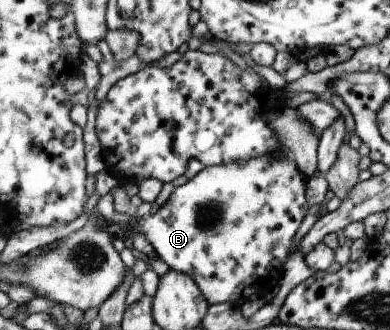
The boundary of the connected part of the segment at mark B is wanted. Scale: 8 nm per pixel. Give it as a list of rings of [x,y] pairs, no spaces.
[[[281,150],[277,154],[264,154],[254,156],[247,160],[238,160],[217,166],[205,166],[201,171],[195,174],[184,185],[177,186],[170,193],[167,201],[160,207],[154,207],[149,216],[143,216],[135,219],[133,224],[128,224],[128,230],[133,233],[141,233],[145,239],[152,245],[153,251],[160,260],[164,261],[169,269],[185,273],[193,278],[194,283],[205,296],[206,303],[210,306],[227,303],[240,309],[241,305],[252,296],[261,296],[264,292],[270,291],[272,287],[278,289],[277,281],[282,276],[283,265],[289,256],[289,249],[293,242],[295,231],[298,229],[308,204],[304,198],[304,189],[306,189],[306,176],[298,169],[292,158],[286,151]]]

